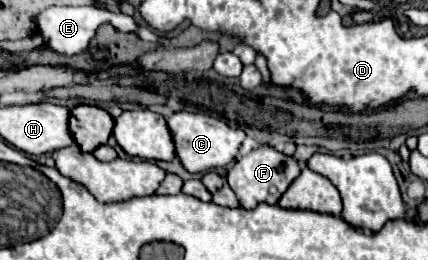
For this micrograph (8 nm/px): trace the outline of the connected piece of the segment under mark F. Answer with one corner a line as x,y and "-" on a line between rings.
262,146
262,148
252,150
250,154
238,158
234,162
234,166
228,170
226,178
228,178
230,188
238,196
240,206
246,208
246,210
252,210
260,202
276,204
298,174
300,174
300,166
292,156
286,156
286,154
282,154
282,152
278,152
278,150
270,148
270,146

